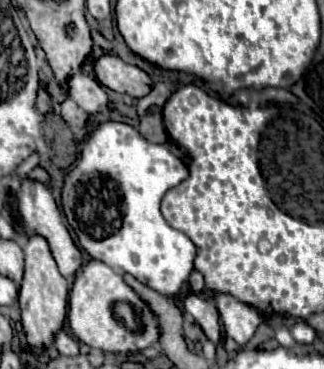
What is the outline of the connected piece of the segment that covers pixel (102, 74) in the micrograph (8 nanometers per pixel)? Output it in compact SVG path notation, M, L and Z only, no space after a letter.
M117 55L99 57L95 63L95 73L101 85L117 93L127 93L135 99L145 97L153 87L153 79L143 69L123 63Z

